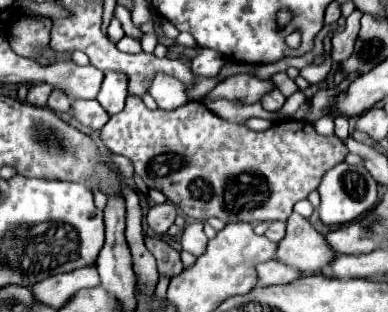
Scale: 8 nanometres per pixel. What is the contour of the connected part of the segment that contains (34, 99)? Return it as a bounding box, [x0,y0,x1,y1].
[26,85,52,107]

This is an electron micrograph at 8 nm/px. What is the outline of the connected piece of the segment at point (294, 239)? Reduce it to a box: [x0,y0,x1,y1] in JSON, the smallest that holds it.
[276,213,336,273]

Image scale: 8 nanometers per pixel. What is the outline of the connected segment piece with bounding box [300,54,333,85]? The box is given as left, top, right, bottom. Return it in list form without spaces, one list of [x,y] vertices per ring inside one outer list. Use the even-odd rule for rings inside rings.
[[[328,54],[326,55],[326,63],[322,63],[322,65],[306,65],[306,67],[300,69],[300,75],[302,75],[308,83],[312,83],[312,85],[322,83],[322,81],[326,79],[328,71],[331,70],[332,64],[332,58]]]

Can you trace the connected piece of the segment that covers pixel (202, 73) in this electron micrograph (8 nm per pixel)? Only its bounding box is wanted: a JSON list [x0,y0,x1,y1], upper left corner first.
[190,47,224,77]

